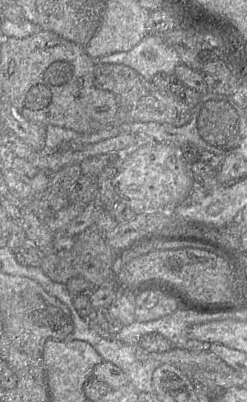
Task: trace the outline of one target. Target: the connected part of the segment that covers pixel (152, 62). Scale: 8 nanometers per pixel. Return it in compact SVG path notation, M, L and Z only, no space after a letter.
M147 34L134 48L127 52L103 56L97 63L123 64L151 81L159 72L173 74L181 63L178 53L163 39L163 35Z

